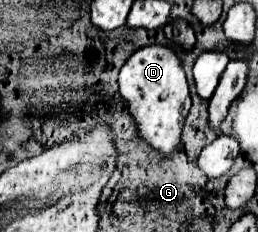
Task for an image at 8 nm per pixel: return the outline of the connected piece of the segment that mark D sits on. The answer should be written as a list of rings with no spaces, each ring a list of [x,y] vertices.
[[[148,45],[138,49],[120,71],[120,95],[130,107],[138,133],[162,155],[180,147],[180,133],[190,109],[190,91],[186,73],[176,51],[164,45]]]

